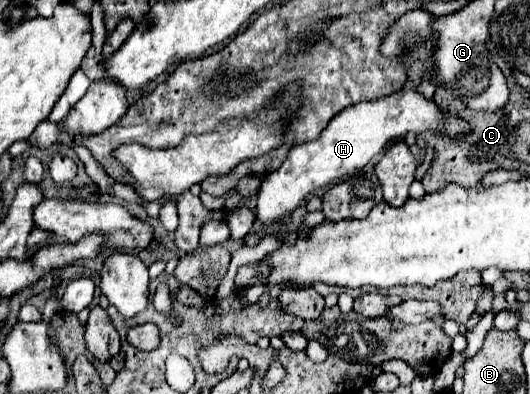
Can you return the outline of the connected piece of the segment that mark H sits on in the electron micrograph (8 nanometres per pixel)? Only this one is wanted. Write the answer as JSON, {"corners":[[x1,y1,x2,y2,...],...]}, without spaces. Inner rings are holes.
{"corners":[[406,88,400,94,378,98,374,102,348,106,328,122,328,126,316,140,294,142,286,162,262,180,262,196,258,196,256,222,264,228,280,222,288,214,292,214,308,194,314,194,318,188,328,186,340,178,356,174,388,144,406,136,408,132,422,134,426,130,436,130,440,134,460,138,468,132,468,122,462,122,456,116,442,114,432,100,424,100,422,94,412,88]]}

